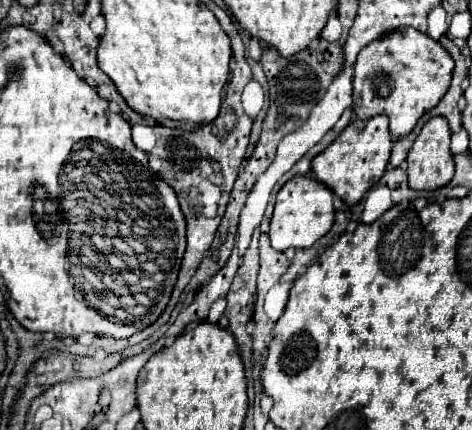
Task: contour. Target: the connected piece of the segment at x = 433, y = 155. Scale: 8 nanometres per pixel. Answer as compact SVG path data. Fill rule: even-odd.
M435 116L425 126L421 128L421 134L417 136L413 148L409 150L407 156L407 174L409 174L409 186L413 190L435 190L451 182L455 174L455 164L453 164L453 154L449 150L449 126L443 116Z

